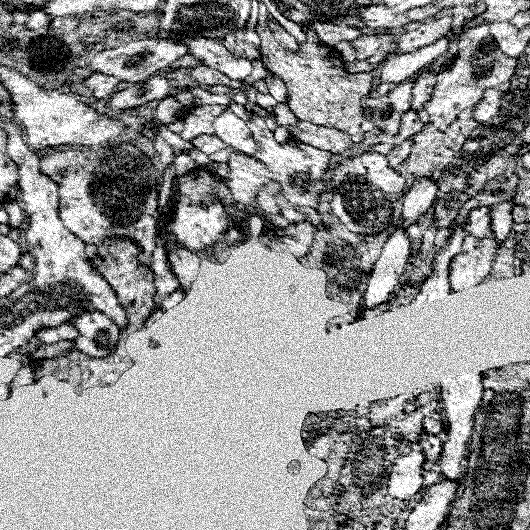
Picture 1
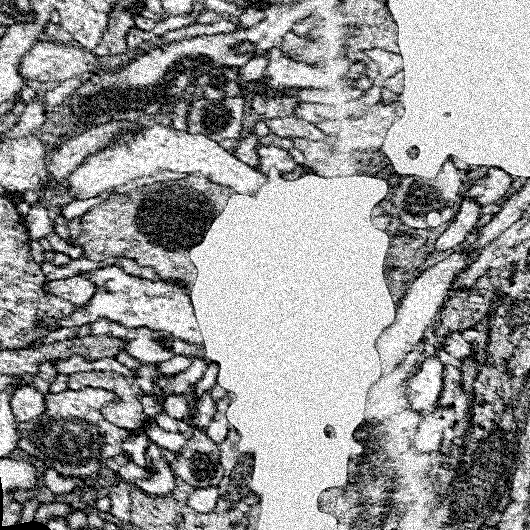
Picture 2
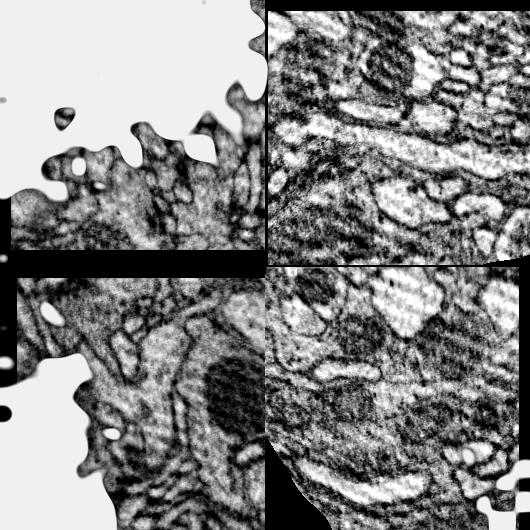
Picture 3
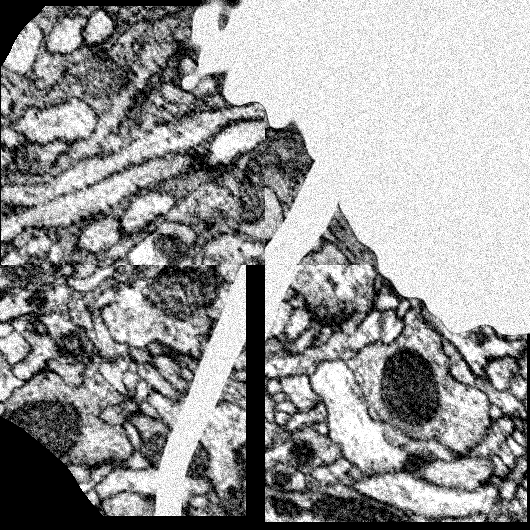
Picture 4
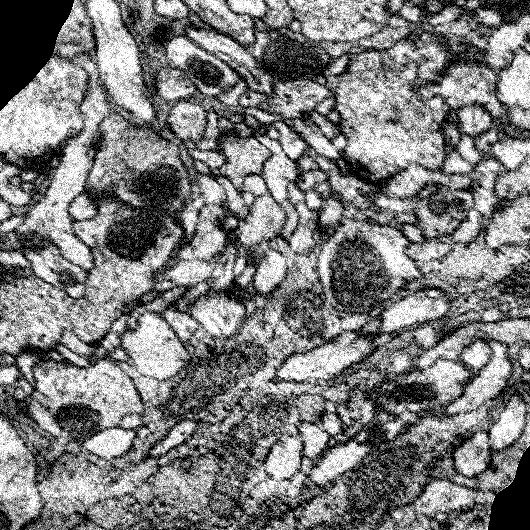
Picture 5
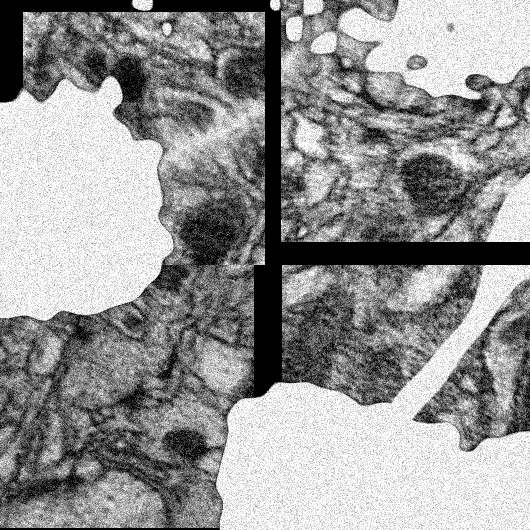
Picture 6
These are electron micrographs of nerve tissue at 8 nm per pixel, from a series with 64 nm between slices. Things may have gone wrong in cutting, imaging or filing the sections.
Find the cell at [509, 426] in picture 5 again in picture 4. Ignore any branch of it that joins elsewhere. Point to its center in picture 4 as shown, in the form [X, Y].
[66, 36]

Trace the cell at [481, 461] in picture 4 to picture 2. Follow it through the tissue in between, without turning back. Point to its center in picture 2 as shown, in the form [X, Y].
[162, 148]

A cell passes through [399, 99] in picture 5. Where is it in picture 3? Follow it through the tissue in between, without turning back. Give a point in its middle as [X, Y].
[201, 217]

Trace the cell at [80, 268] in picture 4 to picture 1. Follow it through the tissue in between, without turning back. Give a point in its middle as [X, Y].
[425, 85]

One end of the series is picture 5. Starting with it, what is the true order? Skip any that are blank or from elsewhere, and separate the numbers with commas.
5, 6, 1, 3, 2, 4

